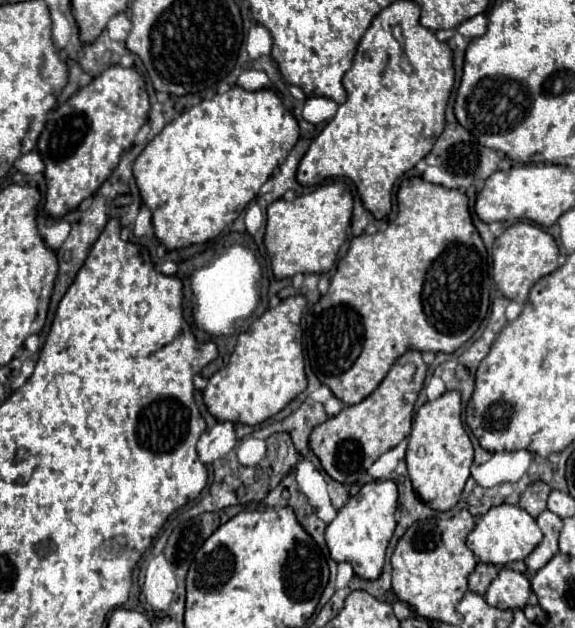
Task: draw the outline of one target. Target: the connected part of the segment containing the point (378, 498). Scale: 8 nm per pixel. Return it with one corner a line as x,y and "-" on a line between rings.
389,479
373,481
361,487
361,491
349,499
349,503
337,513
337,517
327,525
325,543
329,547
331,559
353,565
353,571
361,579
379,579
385,563
385,551
395,531
395,511
397,511
397,485

